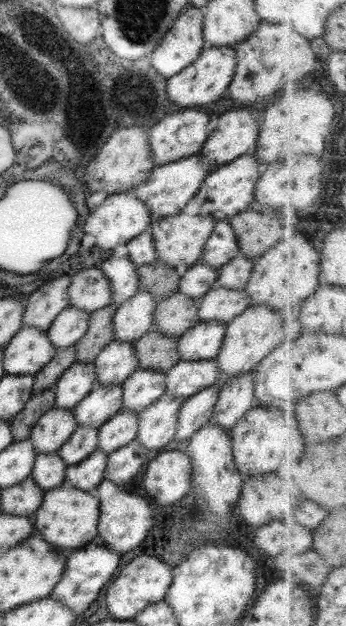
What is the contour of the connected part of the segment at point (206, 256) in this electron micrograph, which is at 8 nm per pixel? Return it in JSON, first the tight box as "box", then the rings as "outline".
{"box":[199,221,240,270],"outline":[[[215,221],[213,229],[204,241],[199,262],[212,269],[219,270],[227,261],[240,255],[236,237],[231,225],[226,221]]]}

